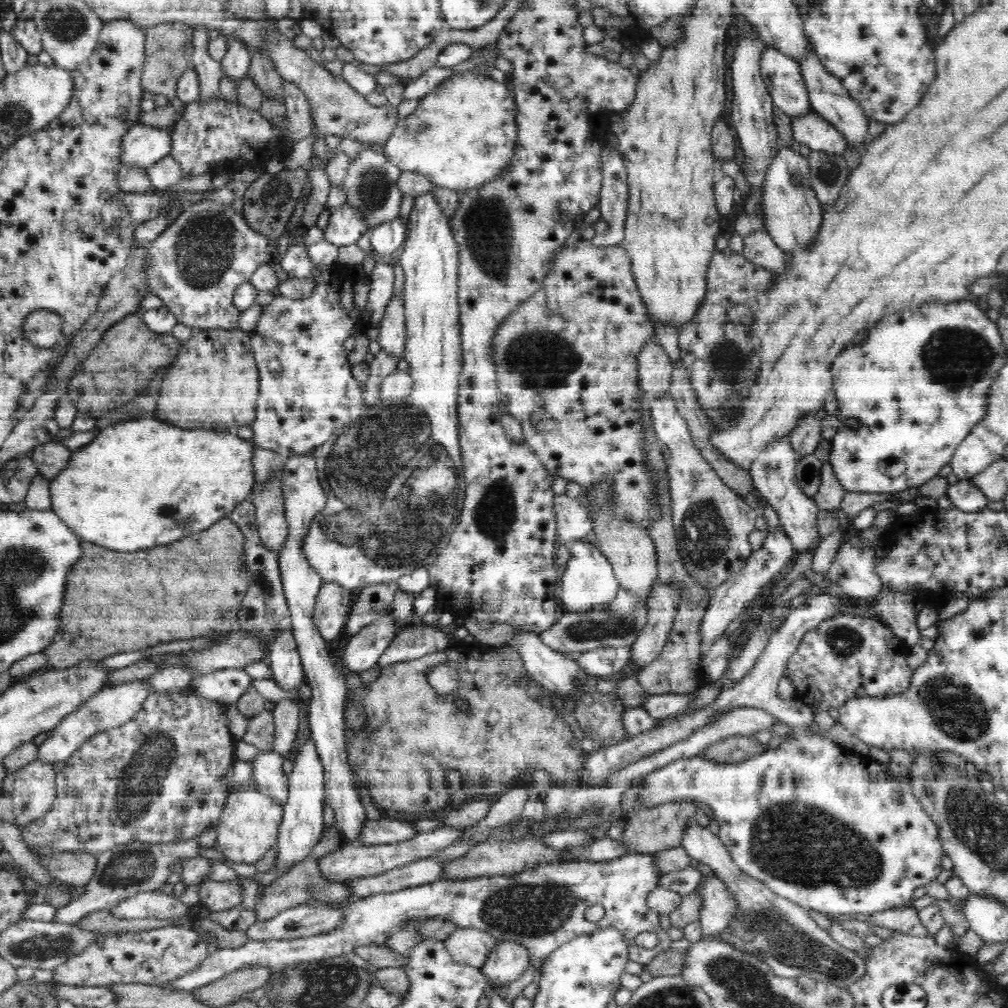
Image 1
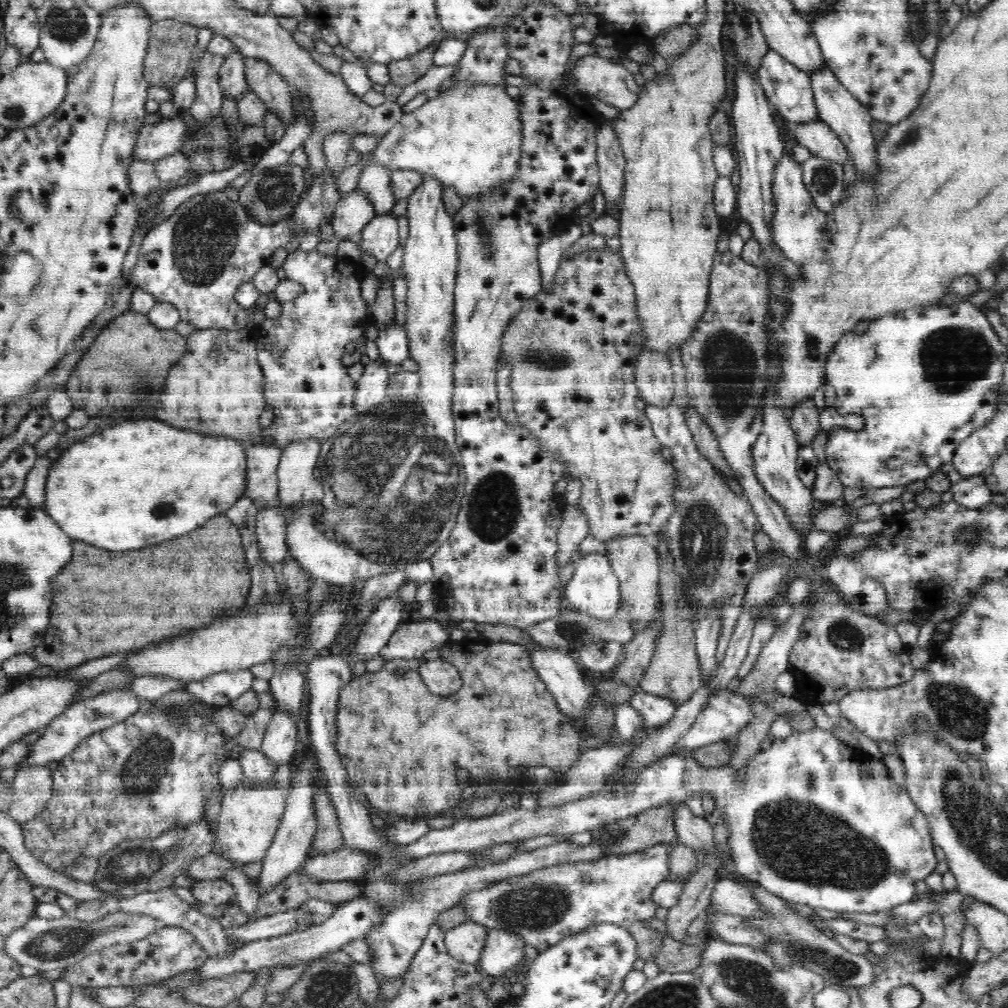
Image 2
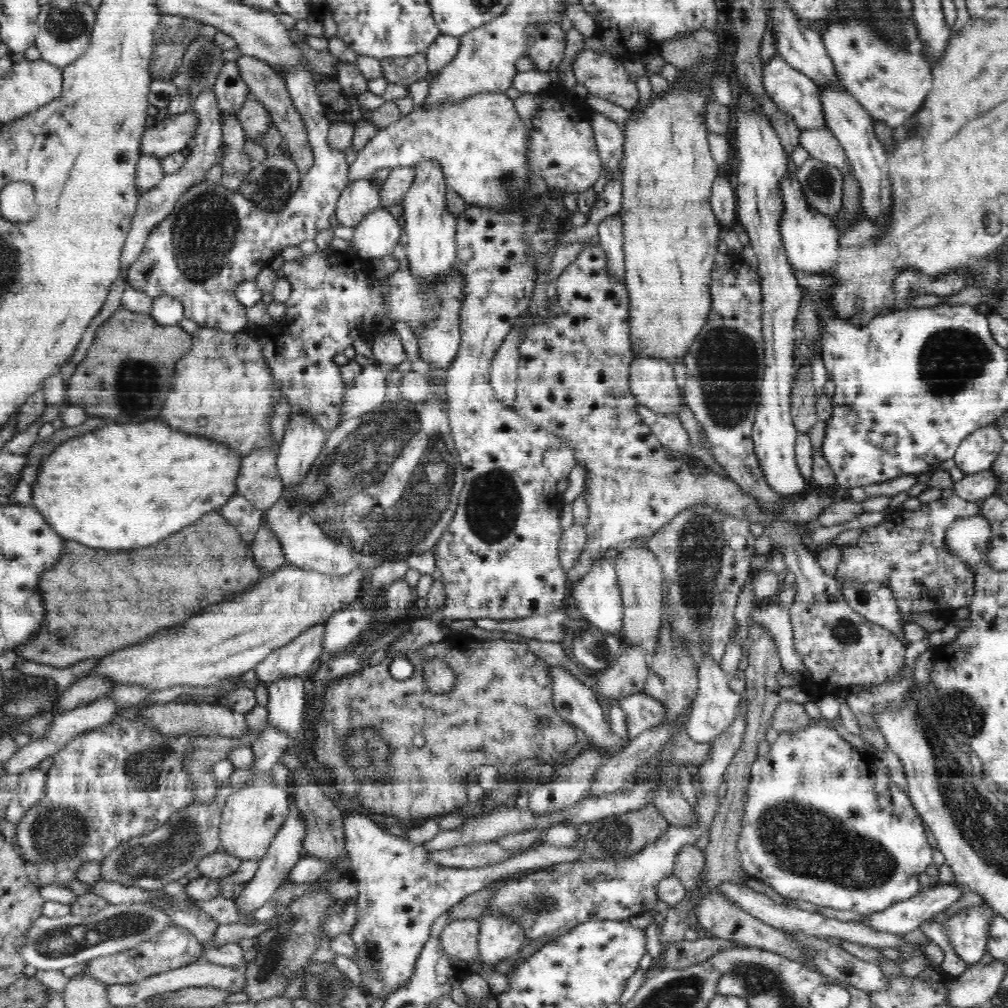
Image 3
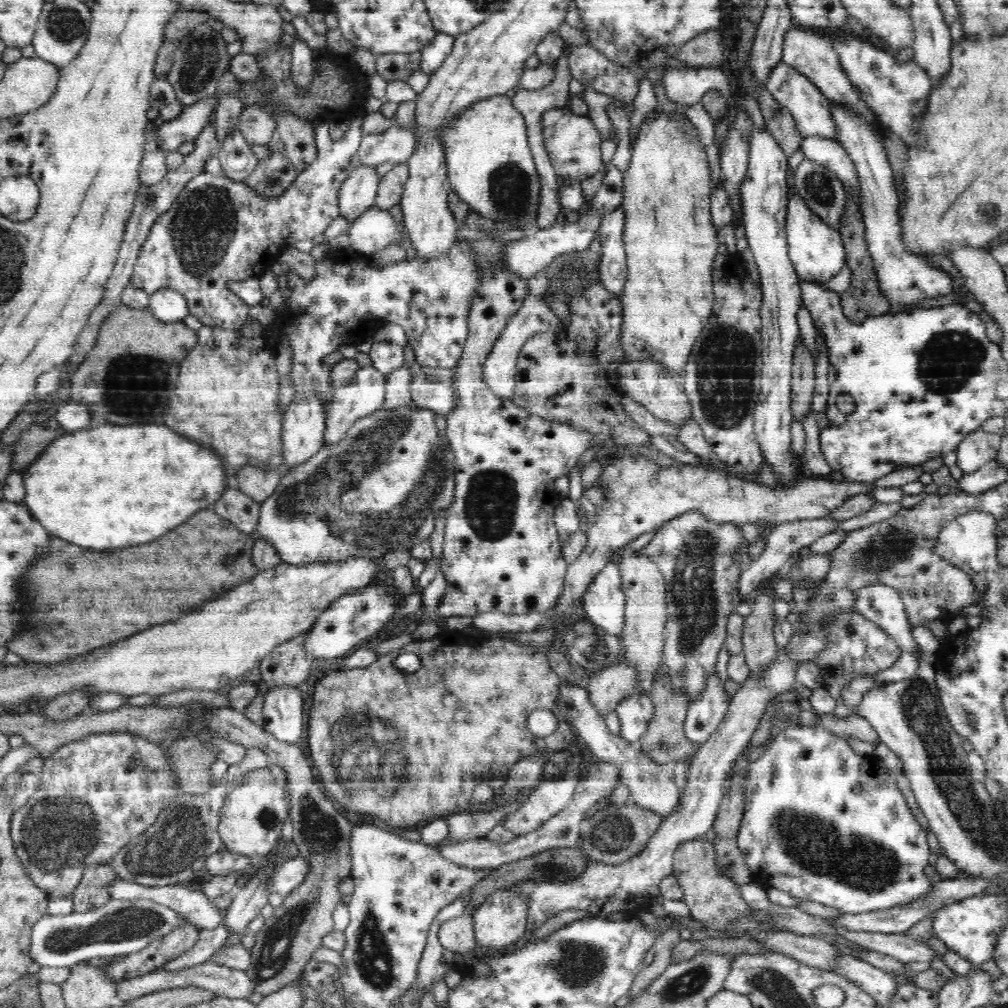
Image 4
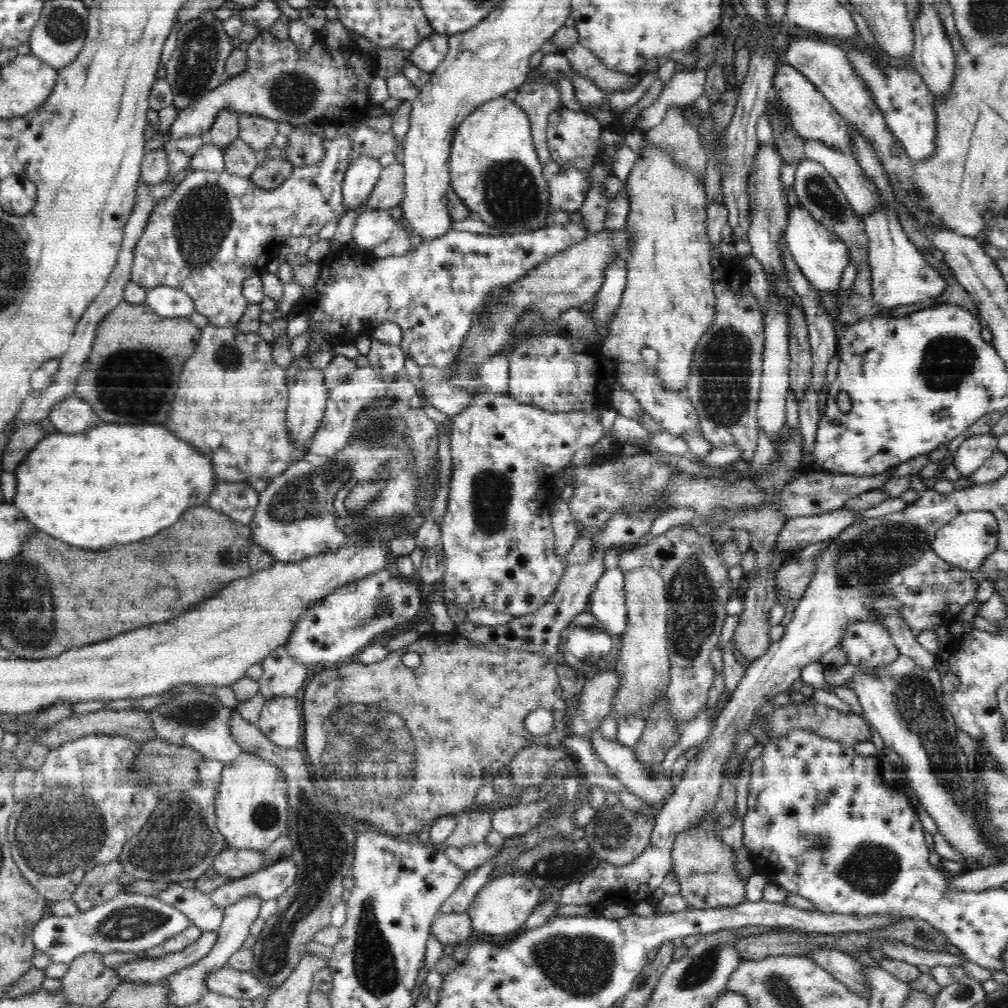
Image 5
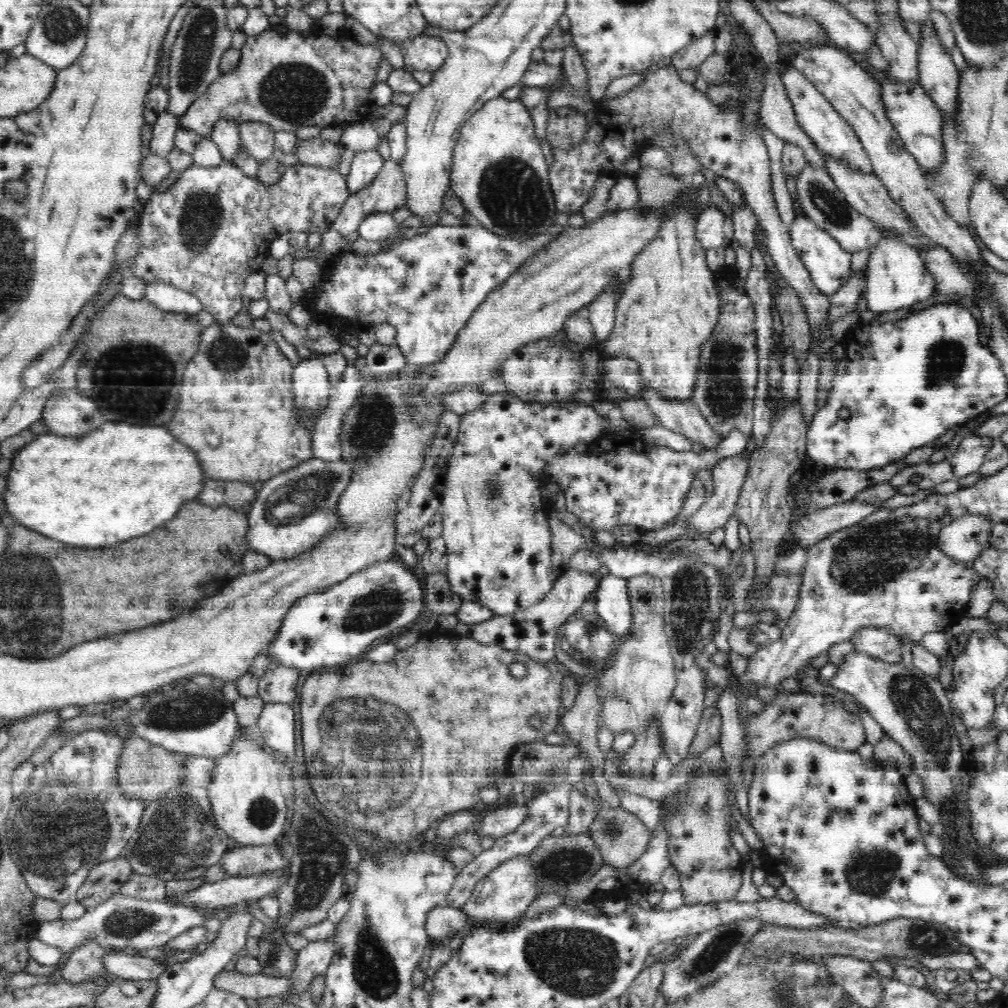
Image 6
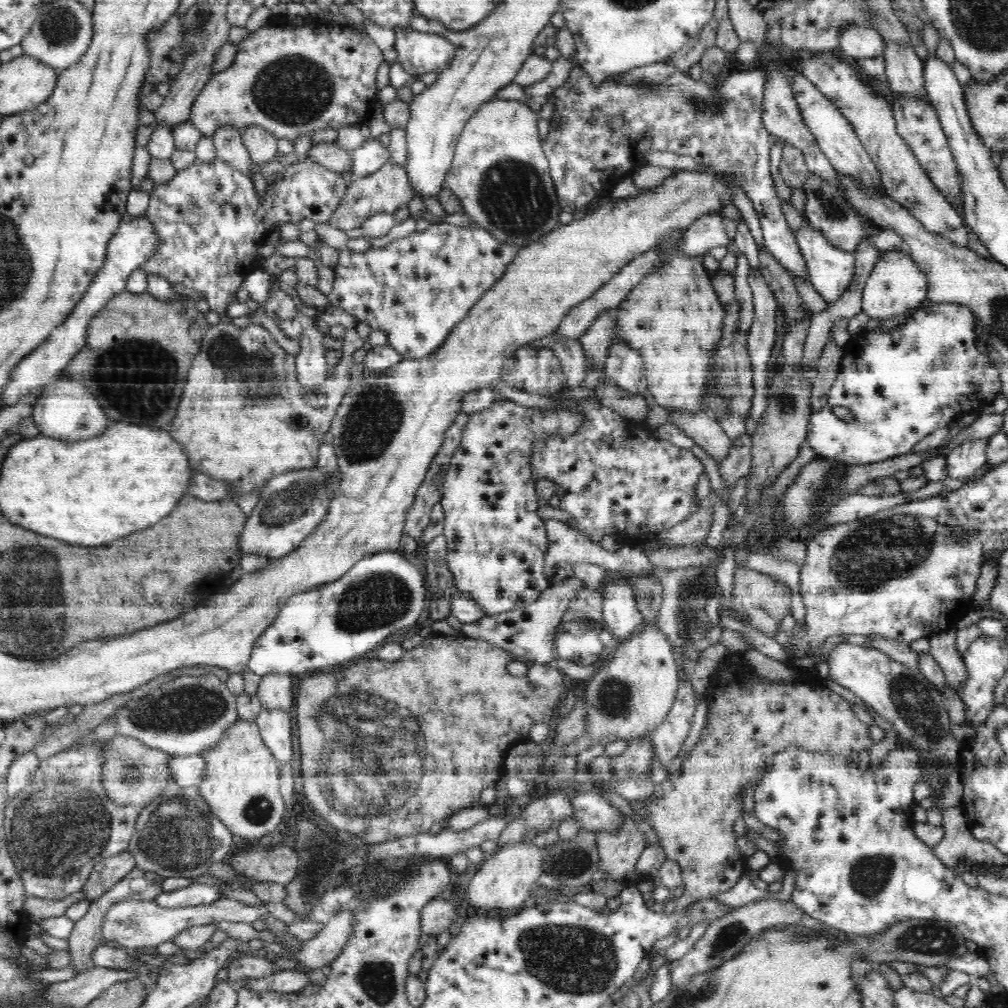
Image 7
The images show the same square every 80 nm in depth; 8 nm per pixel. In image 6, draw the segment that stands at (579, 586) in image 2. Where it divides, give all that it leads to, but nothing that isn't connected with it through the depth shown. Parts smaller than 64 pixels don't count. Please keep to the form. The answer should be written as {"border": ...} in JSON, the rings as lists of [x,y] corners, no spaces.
{"border":[[[609,573],[594,592],[595,610],[611,634],[627,635],[631,626],[630,595],[627,579]]]}

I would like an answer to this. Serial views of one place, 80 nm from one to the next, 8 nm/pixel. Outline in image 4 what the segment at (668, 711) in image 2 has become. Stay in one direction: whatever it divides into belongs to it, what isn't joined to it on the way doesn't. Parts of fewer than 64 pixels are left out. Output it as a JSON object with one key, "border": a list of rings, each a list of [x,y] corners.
{"border":[[[636,693],[621,701],[615,711],[620,719],[619,736],[628,742],[639,742],[648,730],[654,703],[648,694]]]}

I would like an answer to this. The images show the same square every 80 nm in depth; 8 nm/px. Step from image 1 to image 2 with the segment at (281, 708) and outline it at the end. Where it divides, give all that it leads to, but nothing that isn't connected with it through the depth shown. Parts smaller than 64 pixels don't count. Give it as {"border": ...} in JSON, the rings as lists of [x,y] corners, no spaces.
{"border":[[[276,711],[266,730],[259,752],[266,755],[272,765],[289,764],[295,754],[297,719]]]}

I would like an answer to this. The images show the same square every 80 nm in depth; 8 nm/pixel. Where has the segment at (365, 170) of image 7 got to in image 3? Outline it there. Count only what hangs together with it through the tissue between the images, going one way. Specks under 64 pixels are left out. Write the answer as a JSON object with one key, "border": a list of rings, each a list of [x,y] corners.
{"border":[[[367,177],[348,182],[337,202],[337,220],[345,227],[356,228],[370,212],[380,208],[379,192]]]}

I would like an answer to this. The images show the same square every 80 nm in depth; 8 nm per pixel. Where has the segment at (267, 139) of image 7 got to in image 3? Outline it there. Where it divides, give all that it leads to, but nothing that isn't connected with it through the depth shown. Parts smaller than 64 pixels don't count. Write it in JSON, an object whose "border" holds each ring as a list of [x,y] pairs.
{"border":[[[252,96],[244,102],[236,117],[242,125],[247,140],[254,141],[264,137],[273,124],[266,107]]]}

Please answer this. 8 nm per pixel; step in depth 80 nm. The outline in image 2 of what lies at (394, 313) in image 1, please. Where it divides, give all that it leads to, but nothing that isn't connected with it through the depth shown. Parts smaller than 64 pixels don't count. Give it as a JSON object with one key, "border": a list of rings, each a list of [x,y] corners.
{"border":[[[395,321],[386,326],[386,330],[382,330],[376,338],[379,358],[394,365],[405,364],[410,356],[407,331]]]}

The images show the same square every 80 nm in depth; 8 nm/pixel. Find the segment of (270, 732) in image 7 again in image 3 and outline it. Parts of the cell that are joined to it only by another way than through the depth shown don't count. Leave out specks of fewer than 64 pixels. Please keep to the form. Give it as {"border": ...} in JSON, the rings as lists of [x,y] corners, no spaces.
{"border":[[[286,676],[270,682],[268,688],[268,722],[280,733],[296,740],[303,733],[304,710],[306,710],[306,690],[304,678]]]}

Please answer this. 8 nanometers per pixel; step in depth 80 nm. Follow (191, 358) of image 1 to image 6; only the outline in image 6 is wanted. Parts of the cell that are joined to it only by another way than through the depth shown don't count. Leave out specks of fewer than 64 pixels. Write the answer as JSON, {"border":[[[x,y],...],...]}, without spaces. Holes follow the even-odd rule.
{"border":[[[215,322],[205,327],[200,339],[198,353],[186,365],[180,404],[174,418],[168,422],[168,430],[202,456],[202,469],[206,476],[212,480],[240,481],[253,486],[258,480],[265,483],[269,478],[314,457],[312,430],[320,414],[310,418],[310,423],[297,418],[291,377],[294,366],[280,351],[272,334],[256,327],[243,328]],[[206,430],[220,432],[220,445],[214,450],[208,446]]]}

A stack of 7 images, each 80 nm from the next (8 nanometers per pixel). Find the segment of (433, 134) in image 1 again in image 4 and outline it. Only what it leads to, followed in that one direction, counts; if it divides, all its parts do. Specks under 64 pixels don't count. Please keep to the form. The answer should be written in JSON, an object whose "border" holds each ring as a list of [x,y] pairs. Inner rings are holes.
{"border":[[[502,94],[475,101],[470,104],[470,108],[444,121],[441,127],[437,128],[435,136],[446,159],[450,188],[469,208],[496,220],[503,228],[526,230],[531,224],[536,224],[540,209],[541,178],[530,150],[526,121],[510,98]],[[410,121],[406,125],[392,123],[392,126],[378,134],[368,134],[361,138],[356,166],[374,167],[383,162],[402,164],[408,162],[418,146],[418,125]]]}

